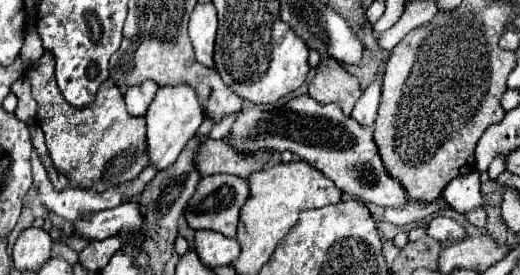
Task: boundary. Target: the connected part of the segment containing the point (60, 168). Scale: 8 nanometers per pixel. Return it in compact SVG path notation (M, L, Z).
M48 50L26 70L26 76L32 84L32 94L38 104L36 120L46 134L46 146L54 168L74 186L104 192L134 180L148 166L146 122L144 118L136 118L126 112L124 96L118 86L112 86L110 80L100 84L92 104L86 108L76 108L60 94L54 78L54 56Z

